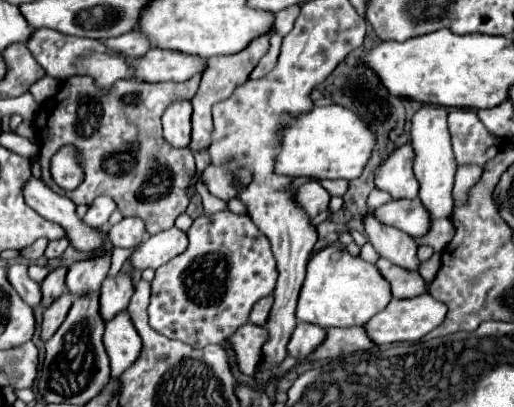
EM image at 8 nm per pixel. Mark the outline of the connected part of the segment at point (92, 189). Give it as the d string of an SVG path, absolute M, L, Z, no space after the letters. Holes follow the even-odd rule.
M88 75L66 79L60 91L40 105L34 119L42 181L76 205L90 205L100 195L112 197L124 217L138 215L144 219L150 235L174 227L176 217L190 203L188 185L196 175L196 165L190 151L164 147L160 117L174 101L190 101L198 91L198 83L200 75L194 75L186 83L138 83L134 79L120 79L110 89L102 89ZM62 145L76 145L82 155L86 177L74 191L60 189L50 177L50 157Z

